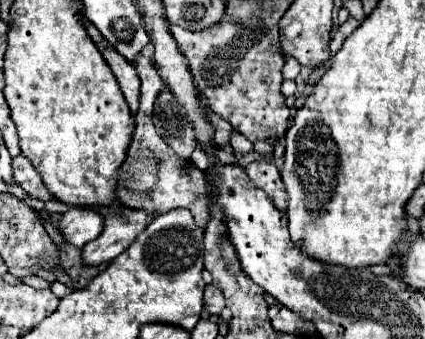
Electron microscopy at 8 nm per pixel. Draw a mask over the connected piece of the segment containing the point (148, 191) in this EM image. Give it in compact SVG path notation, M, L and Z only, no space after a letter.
M136 55L134 67L138 69L140 81L142 81L142 93L140 93L140 109L134 117L136 127L132 133L132 143L126 151L126 159L118 169L118 183L116 183L116 199L128 207L138 209L148 215L160 215L170 209L188 209L194 215L194 221L200 229L206 229L210 219L210 199L208 199L208 185L206 175L200 171L194 163L180 159L172 149L160 139L160 135L154 131L152 125L152 105L156 95L162 89L162 79L152 63L150 57Z

